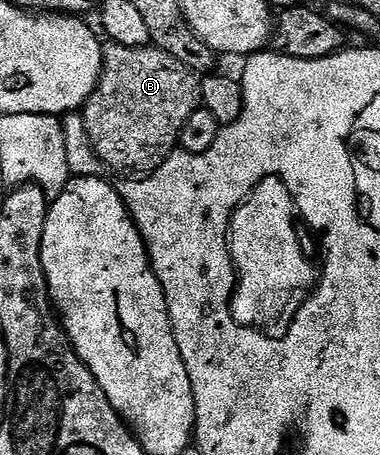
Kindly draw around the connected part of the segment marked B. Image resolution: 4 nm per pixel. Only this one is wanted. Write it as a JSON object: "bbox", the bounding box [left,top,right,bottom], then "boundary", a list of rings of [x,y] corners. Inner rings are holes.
{"bbox":[82,44,200,176],"boundary":[[[108,44],[104,46],[104,67],[100,73],[100,82],[82,107],[82,117],[92,150],[103,165],[105,162],[110,169],[124,174],[120,176],[143,176],[155,174],[156,169],[174,153],[182,127],[199,109],[200,78],[197,71],[186,68],[182,60],[174,60],[174,56],[151,44],[138,48]]]}

